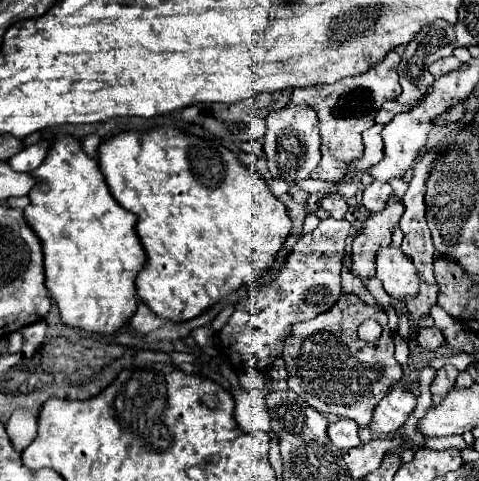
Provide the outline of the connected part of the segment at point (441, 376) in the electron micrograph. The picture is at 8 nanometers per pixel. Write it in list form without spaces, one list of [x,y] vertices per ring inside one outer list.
[[[445,365],[441,369],[437,369],[437,375],[431,383],[431,395],[433,395],[433,403],[439,403],[445,397],[445,391],[449,391],[449,387],[453,387],[455,379],[457,379],[457,369],[453,365]]]

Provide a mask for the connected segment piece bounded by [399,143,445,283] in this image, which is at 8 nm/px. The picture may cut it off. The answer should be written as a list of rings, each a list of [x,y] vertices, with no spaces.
[[[437,143],[433,149],[429,149],[421,161],[415,165],[415,171],[413,171],[413,179],[409,181],[409,189],[403,197],[403,217],[399,221],[399,227],[403,231],[403,243],[401,243],[401,249],[413,259],[413,265],[417,267],[417,273],[419,273],[419,279],[423,281],[435,281],[433,277],[433,259],[435,259],[435,247],[433,247],[433,241],[431,241],[431,233],[429,233],[429,227],[427,227],[427,221],[425,221],[425,203],[423,203],[423,197],[425,197],[425,179],[429,175],[429,167],[433,165],[433,159],[437,157],[437,151],[443,151],[445,145],[443,143]]]

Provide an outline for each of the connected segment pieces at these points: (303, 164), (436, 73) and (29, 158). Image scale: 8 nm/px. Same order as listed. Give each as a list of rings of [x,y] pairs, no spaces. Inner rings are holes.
[[[287,105],[279,111],[271,111],[267,115],[267,133],[265,133],[265,155],[267,165],[273,177],[281,177],[289,183],[309,179],[311,171],[317,167],[321,153],[321,137],[319,137],[319,119],[317,113],[309,105]]]
[[[443,57],[443,59],[435,61],[435,63],[429,67],[429,73],[431,73],[435,79],[439,79],[441,75],[445,75],[445,73],[457,69],[457,67],[461,67],[461,61],[459,61],[457,57]]]
[[[39,141],[31,147],[23,147],[19,153],[15,153],[9,159],[9,165],[17,173],[31,173],[41,165],[41,161],[47,155],[47,149],[49,149],[49,141]]]

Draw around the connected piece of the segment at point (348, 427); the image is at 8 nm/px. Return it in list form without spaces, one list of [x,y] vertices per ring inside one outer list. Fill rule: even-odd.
[[[339,419],[337,423],[329,423],[327,435],[337,449],[351,449],[361,445],[361,439],[357,435],[357,423],[353,423],[351,419]]]

